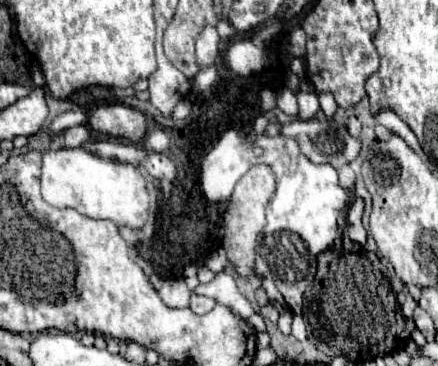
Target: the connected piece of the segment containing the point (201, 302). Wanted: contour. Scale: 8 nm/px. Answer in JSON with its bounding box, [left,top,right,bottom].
[190,294,216,314]

